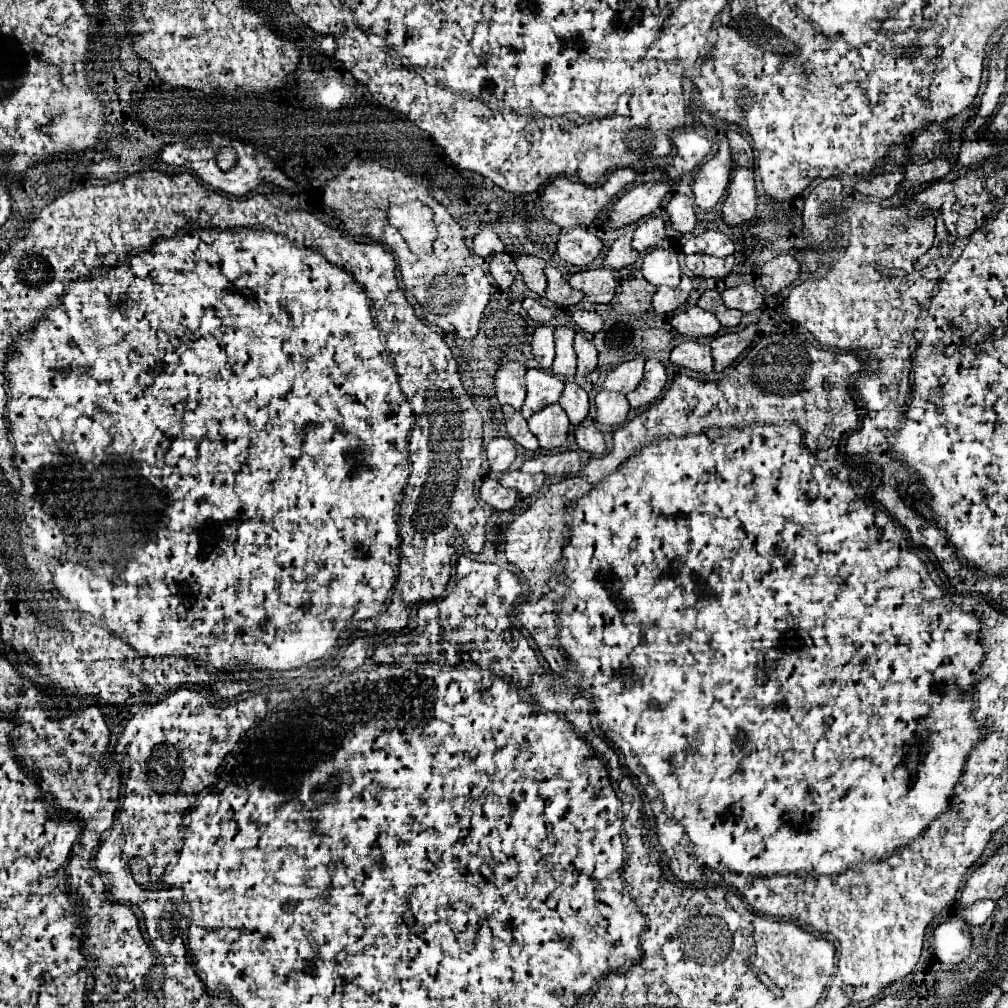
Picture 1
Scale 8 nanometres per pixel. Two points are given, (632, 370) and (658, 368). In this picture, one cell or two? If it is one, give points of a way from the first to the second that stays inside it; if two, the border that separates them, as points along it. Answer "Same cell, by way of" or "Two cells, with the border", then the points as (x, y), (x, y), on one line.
Two cells, with the border (626, 395), (634, 391), (640, 384), (640, 381), (642, 381), (647, 360)

